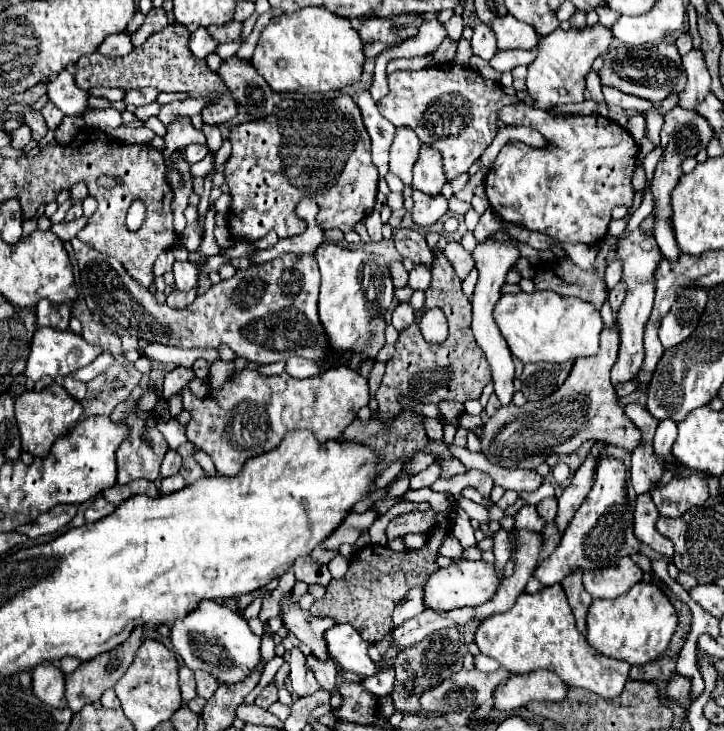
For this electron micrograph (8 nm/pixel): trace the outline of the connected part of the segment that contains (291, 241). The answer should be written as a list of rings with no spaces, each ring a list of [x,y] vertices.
[[[311,222],[303,234],[299,234],[295,238],[283,238],[269,250],[257,250],[255,256],[251,258],[251,262],[261,264],[261,262],[273,260],[281,254],[295,254],[295,256],[313,254],[321,242],[323,242],[323,232],[319,230],[319,226],[315,226],[315,222]]]

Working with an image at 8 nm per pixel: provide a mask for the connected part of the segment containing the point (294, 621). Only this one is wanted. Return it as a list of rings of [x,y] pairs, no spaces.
[[[285,596],[281,600],[281,618],[289,632],[295,634],[301,644],[309,646],[319,660],[331,662],[331,656],[327,654],[327,646],[323,642],[323,632],[335,624],[331,618],[317,618],[311,612],[301,610],[297,602],[291,602],[291,596]]]

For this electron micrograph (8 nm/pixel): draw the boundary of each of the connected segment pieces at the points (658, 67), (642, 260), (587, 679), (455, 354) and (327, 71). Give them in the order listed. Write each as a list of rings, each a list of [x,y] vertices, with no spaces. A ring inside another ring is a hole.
[[[659,44],[651,48],[639,48],[639,50],[625,50],[625,48],[615,48],[609,50],[603,56],[605,64],[599,70],[601,84],[603,86],[613,86],[625,94],[633,94],[639,98],[645,98],[653,104],[659,104],[665,100],[669,94],[681,94],[685,88],[685,70],[681,66],[681,56],[675,44]]]
[[[635,228],[633,232],[627,232],[619,238],[617,248],[615,248],[617,258],[621,260],[623,274],[621,282],[627,286],[627,296],[623,300],[623,306],[617,314],[617,324],[619,324],[619,358],[611,370],[611,382],[629,382],[635,376],[635,370],[643,364],[643,330],[649,320],[653,300],[655,300],[655,270],[659,268],[663,254],[651,234],[645,234],[641,228]]]
[[[561,584],[545,586],[535,594],[523,592],[511,610],[493,614],[479,624],[475,642],[485,656],[495,658],[513,674],[529,674],[545,668],[555,672],[567,686],[585,688],[601,698],[617,698],[629,680],[631,666],[627,666],[627,662],[599,654],[579,634]]]
[[[439,254],[433,262],[433,278],[431,286],[425,290],[425,306],[415,312],[415,320],[419,320],[427,310],[441,308],[449,320],[449,338],[443,344],[429,344],[421,336],[419,322],[413,322],[409,328],[399,332],[399,340],[395,344],[395,354],[387,362],[387,370],[383,382],[375,394],[379,402],[379,418],[383,426],[387,422],[395,422],[395,418],[403,412],[403,406],[397,404],[397,398],[409,398],[413,402],[429,404],[429,402],[467,402],[479,398],[483,388],[491,380],[489,364],[485,360],[483,350],[477,346],[473,332],[471,332],[471,302],[461,290],[461,280],[455,276],[453,266],[447,262],[443,254]]]
[[[311,6],[297,10],[295,14],[283,14],[273,18],[267,28],[263,30],[251,64],[255,70],[267,80],[273,92],[301,92],[301,94],[317,94],[317,92],[331,92],[341,90],[345,86],[355,84],[361,78],[365,56],[365,42],[361,40],[359,32],[347,18],[341,18],[323,6]]]

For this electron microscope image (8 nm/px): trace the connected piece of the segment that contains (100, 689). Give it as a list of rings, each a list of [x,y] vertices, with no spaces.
[[[141,628],[133,630],[131,638],[127,638],[127,642],[123,642],[123,646],[117,646],[115,650],[111,650],[107,654],[101,654],[99,658],[93,658],[91,662],[81,662],[77,666],[77,670],[71,676],[65,678],[65,700],[67,700],[67,706],[73,712],[79,712],[85,704],[97,702],[103,696],[103,692],[113,688],[117,684],[117,680],[125,674],[125,670],[131,666],[139,646],[141,646]]]

